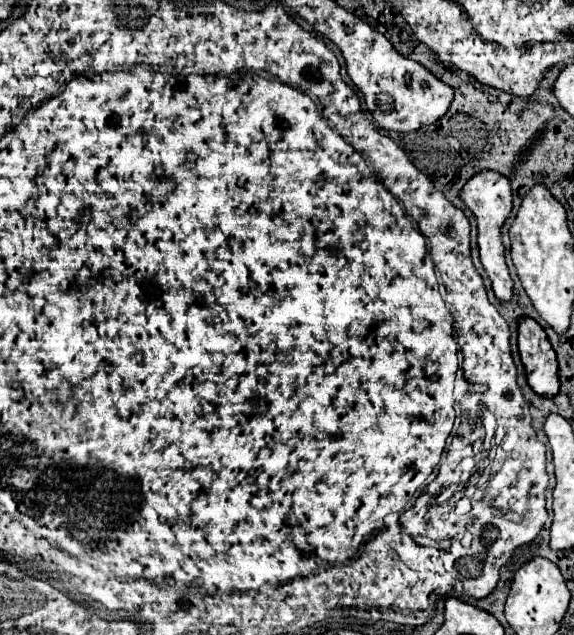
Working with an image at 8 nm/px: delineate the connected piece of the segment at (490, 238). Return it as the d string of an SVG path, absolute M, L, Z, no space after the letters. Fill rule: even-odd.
M484 170L474 174L462 188L460 192L462 202L466 208L476 216L478 222L478 248L480 248L480 262L492 282L492 290L498 300L510 300L512 298L512 278L508 274L508 266L504 262L504 246L500 240L500 228L504 220L508 218L512 210L512 190L510 182L506 176L494 172L494 170Z

